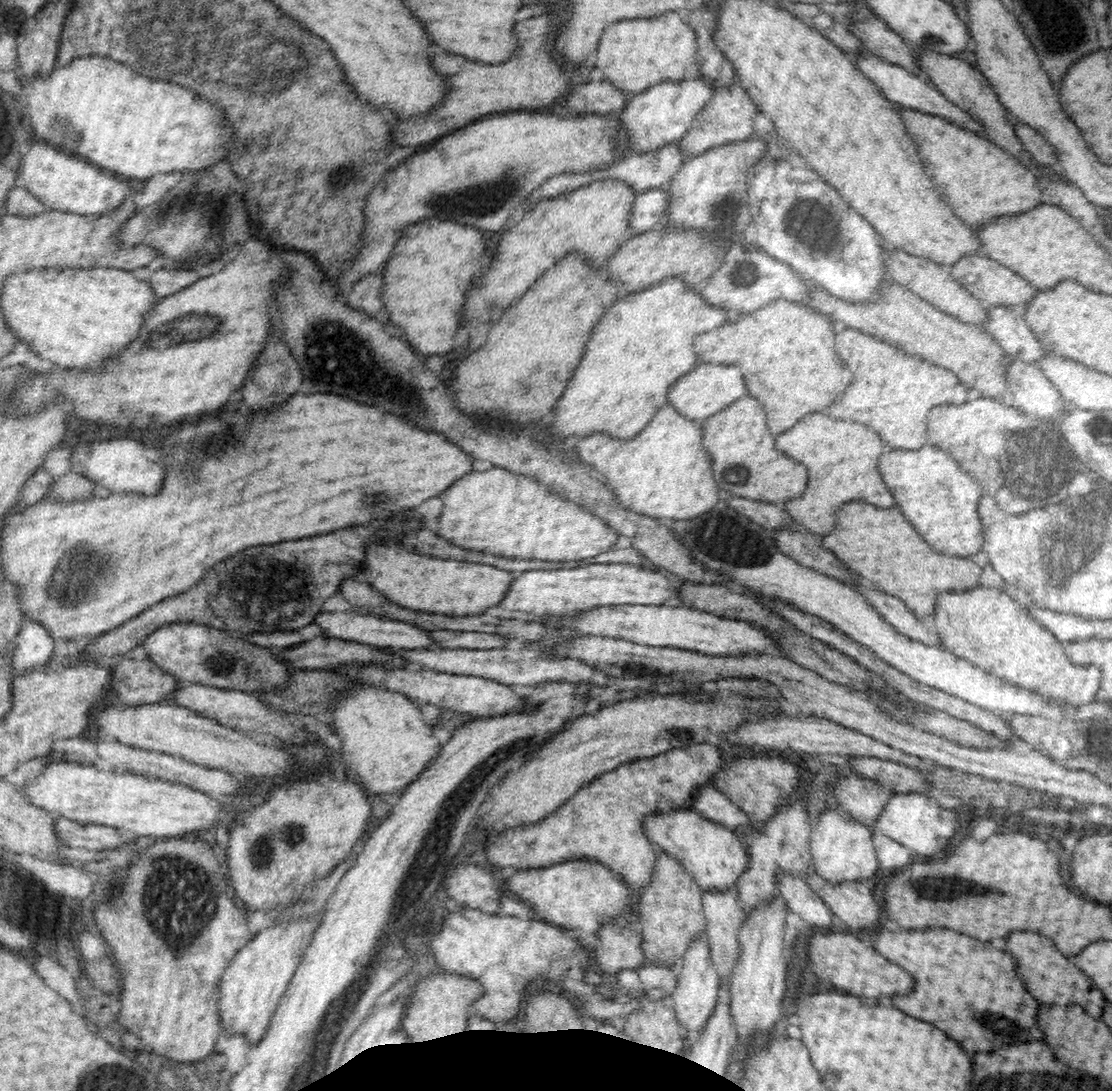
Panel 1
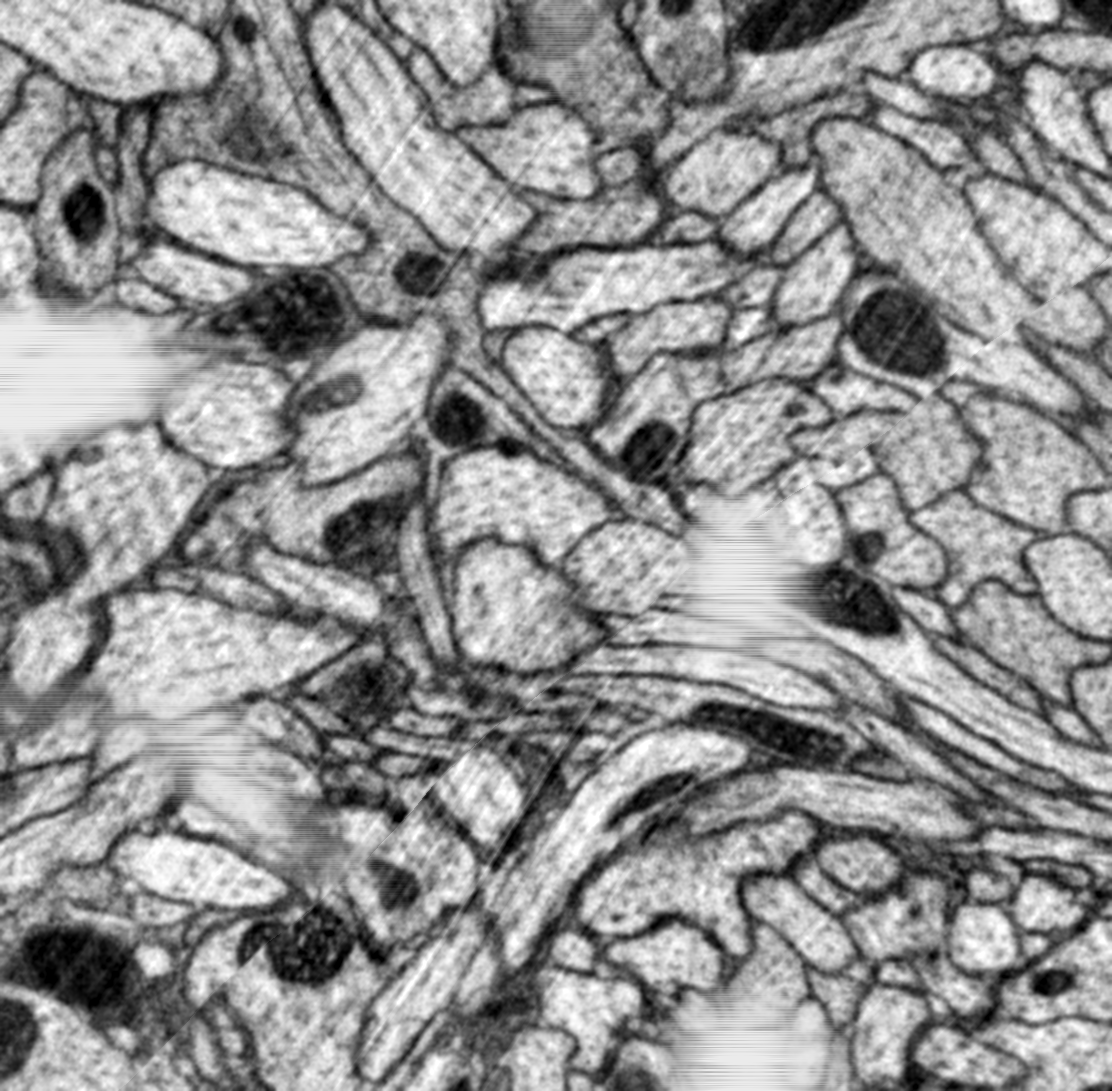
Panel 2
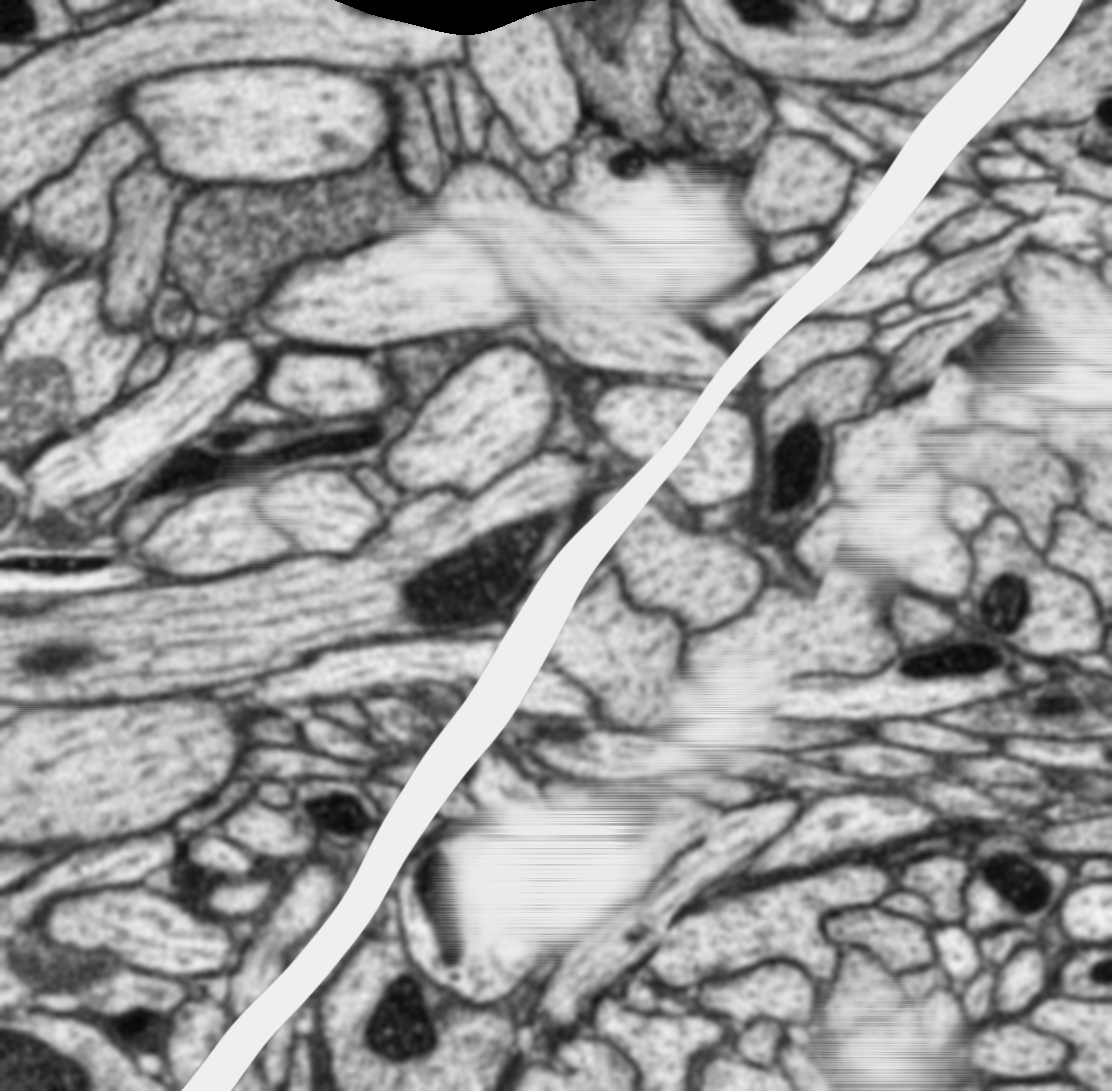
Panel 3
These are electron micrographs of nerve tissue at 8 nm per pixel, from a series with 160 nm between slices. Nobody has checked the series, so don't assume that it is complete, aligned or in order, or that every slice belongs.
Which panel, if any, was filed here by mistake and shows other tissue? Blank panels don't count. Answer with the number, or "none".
none

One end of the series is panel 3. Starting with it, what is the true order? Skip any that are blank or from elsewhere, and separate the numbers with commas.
3, 2, 1

